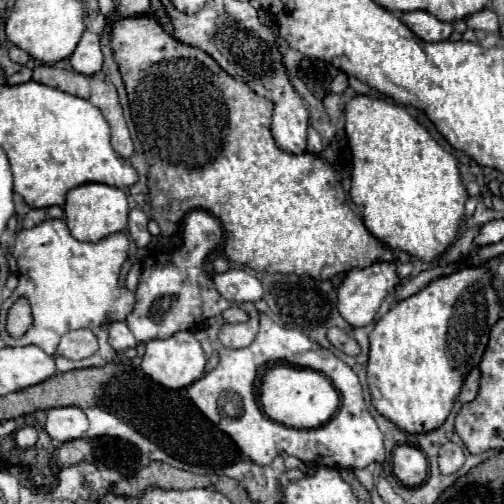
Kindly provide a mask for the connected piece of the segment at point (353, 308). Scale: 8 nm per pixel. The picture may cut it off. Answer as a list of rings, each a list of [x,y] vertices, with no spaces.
[[[374,263],[366,269],[352,269],[346,273],[346,277],[340,283],[338,289],[338,311],[340,315],[356,329],[356,327],[366,327],[368,323],[374,321],[374,315],[382,303],[382,299],[400,283],[396,275],[396,265],[394,263]]]

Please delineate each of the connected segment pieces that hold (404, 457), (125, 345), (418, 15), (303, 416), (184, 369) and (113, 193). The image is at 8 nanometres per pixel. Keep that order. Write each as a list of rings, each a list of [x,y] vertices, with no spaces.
[[[400,445],[394,449],[392,455],[392,467],[396,479],[404,487],[416,487],[422,485],[428,479],[428,465],[426,455],[410,445]]]
[[[112,323],[110,325],[110,345],[116,351],[128,351],[128,349],[136,349],[138,341],[134,339],[132,331],[126,327],[126,323]]]
[[[426,11],[402,13],[400,19],[408,29],[412,29],[424,41],[446,41],[452,35],[452,25],[438,21],[434,15]]]
[[[274,363],[268,365],[260,375],[258,401],[270,419],[288,427],[314,429],[324,425],[334,415],[340,399],[334,385],[314,369],[294,367],[288,363]]]
[[[180,331],[168,339],[152,339],[146,343],[146,353],[142,357],[142,371],[152,377],[152,381],[168,387],[168,389],[182,389],[192,385],[204,375],[206,355],[202,345],[190,331]]]
[[[86,183],[86,185],[74,187],[66,195],[64,213],[66,213],[66,223],[72,237],[84,243],[96,243],[96,241],[102,241],[104,237],[110,237],[112,233],[126,231],[130,207],[128,207],[126,191],[110,185],[102,185],[102,183]]]

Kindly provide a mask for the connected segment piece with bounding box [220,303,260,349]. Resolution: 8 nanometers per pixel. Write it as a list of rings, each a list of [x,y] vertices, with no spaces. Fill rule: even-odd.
[[[248,303],[246,311],[250,313],[250,321],[222,327],[222,331],[220,331],[222,345],[232,347],[232,349],[240,349],[240,347],[248,347],[254,341],[254,337],[258,333],[258,325],[260,325],[260,313],[252,303]]]

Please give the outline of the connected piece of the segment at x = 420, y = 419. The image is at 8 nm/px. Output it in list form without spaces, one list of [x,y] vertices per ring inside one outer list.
[[[464,267],[446,277],[430,281],[416,295],[398,301],[384,317],[380,317],[370,333],[370,353],[366,365],[372,405],[380,415],[392,421],[400,431],[416,435],[430,433],[450,415],[456,397],[462,391],[464,377],[482,359],[490,327],[500,319],[500,299],[490,285],[486,269]]]

